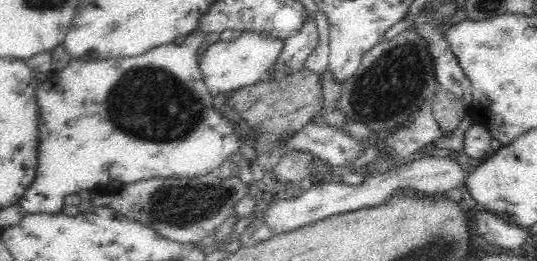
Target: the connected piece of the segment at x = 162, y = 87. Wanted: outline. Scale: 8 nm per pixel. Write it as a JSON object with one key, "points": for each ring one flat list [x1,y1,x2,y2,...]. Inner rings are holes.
{"points":[[200,28,193,30,186,35,186,40,180,46,174,43,167,43,163,46,149,50,146,54,133,58,117,58,117,60,103,60,99,62,83,62,81,60,71,60,69,65,63,70,58,70,57,74,53,73,53,78,47,82,39,84,37,87,37,102,39,102,39,138,41,138,41,150,39,150,39,160,36,170,35,180,27,188,25,195,21,198,20,205,26,214,59,214,62,212,64,202,69,196,78,196,82,190,97,190,97,188,107,188,112,182,119,182,122,186,137,182,138,180,149,180,149,178,195,178,203,176,211,171,216,172,231,155,239,150,241,146,241,132,245,132,247,142,253,141,253,131,241,126,235,126,218,110,218,101,211,98,207,93,207,85,203,83,203,75,199,71,198,50,204,41,205,33]]}

